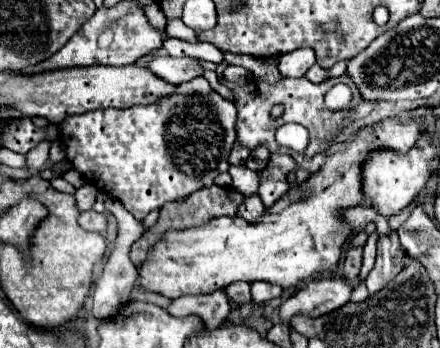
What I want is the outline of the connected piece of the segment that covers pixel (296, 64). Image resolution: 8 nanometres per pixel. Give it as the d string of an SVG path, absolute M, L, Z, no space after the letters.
M301 48L291 54L283 54L279 58L278 69L283 77L299 78L311 68L311 60L315 60L315 52L311 48Z

